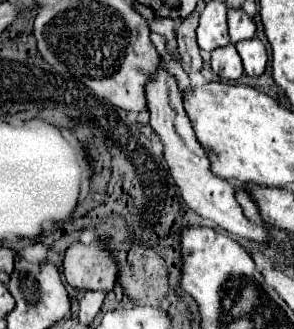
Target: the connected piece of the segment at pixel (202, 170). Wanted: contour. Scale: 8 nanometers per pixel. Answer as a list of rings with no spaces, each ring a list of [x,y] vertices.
[[[161,59],[157,65],[157,73],[153,73],[153,81],[149,81],[147,85],[147,101],[149,101],[149,113],[151,113],[151,127],[157,131],[157,135],[161,137],[163,145],[165,145],[165,159],[167,165],[171,169],[171,175],[181,191],[183,201],[197,211],[201,217],[207,217],[211,221],[215,221],[219,227],[223,227],[225,231],[245,237],[245,239],[253,239],[257,243],[269,241],[269,233],[265,231],[265,227],[253,227],[249,225],[249,221],[245,219],[233,187],[225,181],[225,179],[217,179],[211,169],[209,169],[209,159],[207,155],[201,151],[201,145],[195,139],[193,127],[189,123],[189,117],[183,109],[181,103],[181,93],[177,89],[177,79],[165,69],[165,61]]]

